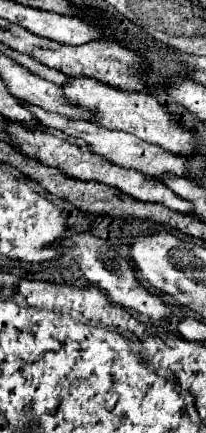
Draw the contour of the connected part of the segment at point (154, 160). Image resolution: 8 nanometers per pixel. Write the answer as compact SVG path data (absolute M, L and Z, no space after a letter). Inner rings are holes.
M20 101L20 103L24 103L24 107L26 107L28 111L32 111L32 115L34 115L36 119L40 119L46 127L56 127L56 129L64 131L64 133L70 135L70 137L84 139L86 145L88 145L96 155L104 157L104 159L110 161L110 163L116 163L116 165L122 165L122 167L132 167L132 169L136 169L136 171L148 173L148 175L152 175L152 177L160 177L160 175L164 175L164 171L174 173L174 175L186 175L186 161L184 161L184 157L174 155L174 153L168 153L168 151L164 151L164 149L158 147L158 145L152 145L152 143L148 143L148 141L142 141L142 139L138 139L138 137L134 137L134 135L130 135L130 133L124 133L124 131L112 131L112 129L106 129L106 127L94 125L94 123L90 123L90 121L82 121L82 119L80 119L80 121L72 121L72 119L60 115L60 113L42 111L42 107L32 105L32 103L28 103L28 101Z

